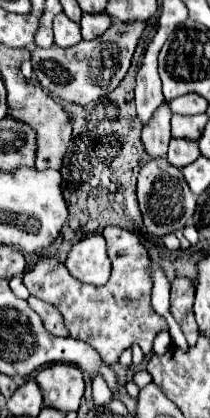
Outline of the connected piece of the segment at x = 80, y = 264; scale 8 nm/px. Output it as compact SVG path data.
M88 235L84 241L76 243L70 249L64 265L74 279L92 285L104 285L110 279L112 269L104 237Z

